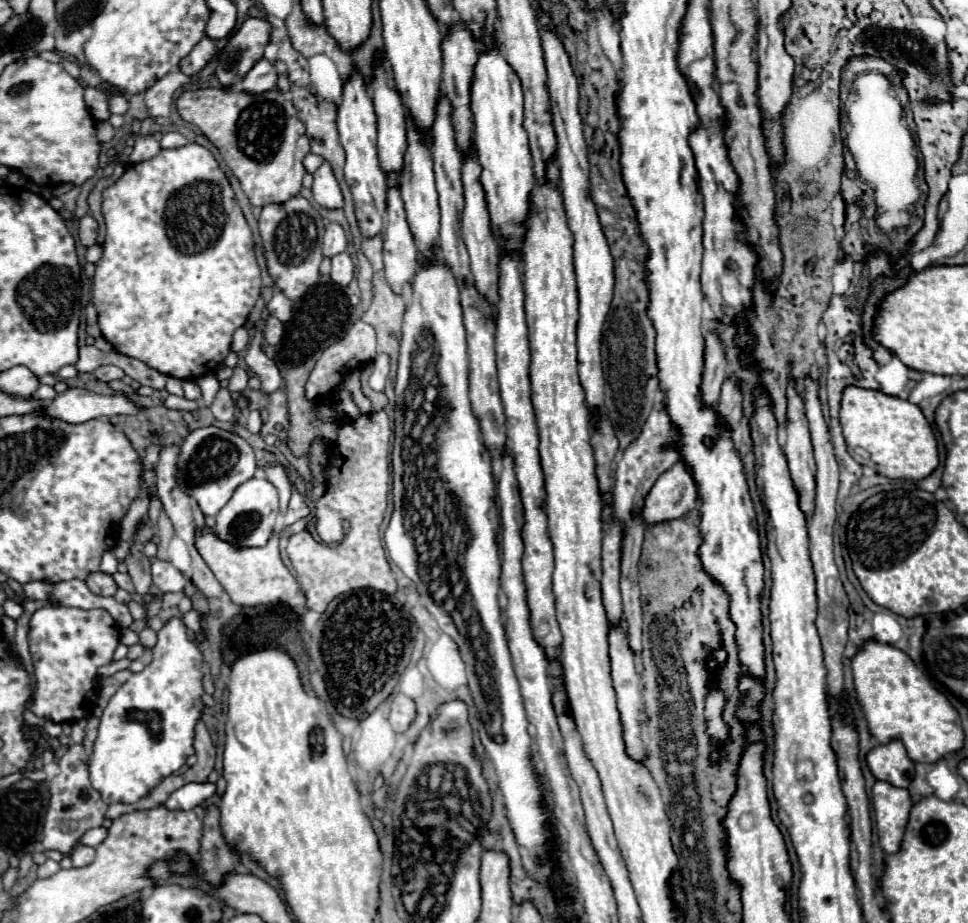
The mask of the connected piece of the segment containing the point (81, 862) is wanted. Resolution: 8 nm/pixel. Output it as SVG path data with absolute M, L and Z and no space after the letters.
M80 845L72 851L72 863L74 867L84 867L84 865L90 865L92 859L96 857L96 849L94 847L88 847L88 845Z

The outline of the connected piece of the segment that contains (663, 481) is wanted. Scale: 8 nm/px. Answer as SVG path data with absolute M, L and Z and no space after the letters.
M680 459L658 477L644 501L642 515L644 521L652 525L666 519L678 519L694 509L698 509L696 481L692 479L692 475L688 475L684 459Z

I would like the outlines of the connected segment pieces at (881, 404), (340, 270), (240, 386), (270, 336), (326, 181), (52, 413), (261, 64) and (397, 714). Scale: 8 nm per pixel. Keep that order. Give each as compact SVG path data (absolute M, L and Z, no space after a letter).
M846 387L840 403L840 425L846 449L860 465L874 467L890 479L924 479L938 467L938 445L934 433L918 405L870 391L862 387Z
M340 253L336 257L332 257L332 271L330 271L330 279L340 285L346 287L354 277L354 265L348 253Z
M236 367L236 369L234 369L234 375L232 375L230 383L228 383L228 391L244 391L246 385L248 385L248 375L246 375L246 371L240 369L240 367Z
M268 317L266 323L264 323L264 339L270 343L270 345L278 345L278 341L282 339L282 323L276 319L276 317Z
M322 163L320 169L314 173L314 183L312 183L312 195L316 203L324 209L342 209L344 199L338 187L338 181L332 173L330 163Z
M66 389L48 401L42 409L48 417L62 419L66 423L84 423L96 417L114 417L114 415L134 415L140 411L124 395L96 395L88 389Z
M260 59L250 71L248 75L244 75L244 79L240 81L240 89L248 91L248 93L264 93L274 89L276 85L276 67L274 63L268 63L266 59Z
M394 693L392 703L390 703L390 725L396 733L404 733L410 723L416 717L416 705L410 697L402 693Z

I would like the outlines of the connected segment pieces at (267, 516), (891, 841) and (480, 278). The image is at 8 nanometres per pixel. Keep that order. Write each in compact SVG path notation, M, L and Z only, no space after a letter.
M256 475L250 481L242 483L230 501L220 509L214 523L214 533L218 539L224 539L226 543L232 543L236 547L264 547L270 539L270 533L274 531L274 521L278 515L278 493L272 487L272 483Z
M876 781L872 787L872 803L880 845L886 853L896 853L912 809L908 789L894 787L888 781Z
M474 155L464 157L464 167L462 167L462 181L464 181L464 213L462 213L462 235L464 235L464 243L470 255L470 271L472 271L472 281L476 291L480 291L480 295L484 295L484 299L488 299L488 303L492 305L492 311L496 313L496 303L498 299L498 245L492 237L490 231L490 217L488 217L488 209L486 209L486 199L484 199L484 189L480 185L480 165L474 159Z

